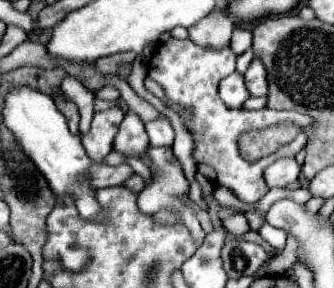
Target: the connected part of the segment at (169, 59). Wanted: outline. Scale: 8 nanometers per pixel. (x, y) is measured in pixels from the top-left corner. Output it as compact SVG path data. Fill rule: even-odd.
M170 39L166 43L160 43L148 63L148 77L162 85L166 91L166 97L172 103L180 103L184 107L192 109L192 123L190 123L190 133L194 137L194 161L198 171L212 183L212 185L224 185L232 189L232 193L246 203L256 203L268 193L268 185L264 183L264 169L274 163L278 157L286 155L296 155L304 143L308 141L306 133L300 133L294 141L288 145L282 145L276 153L262 157L256 163L242 161L238 155L238 135L242 131L250 129L262 129L274 123L282 121L292 121L302 127L308 127L312 123L310 115L302 115L298 111L274 111L274 109L260 109L260 111L246 111L246 109L230 109L224 105L224 101L218 95L218 83L222 77L230 75L236 69L236 55L226 47L222 51L210 51L204 47L194 45L190 39Z

